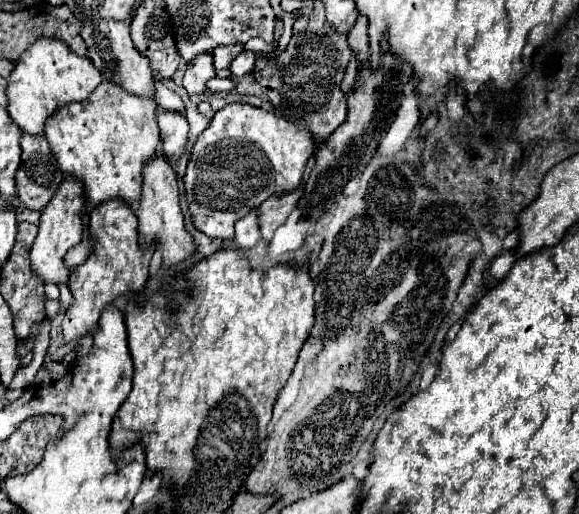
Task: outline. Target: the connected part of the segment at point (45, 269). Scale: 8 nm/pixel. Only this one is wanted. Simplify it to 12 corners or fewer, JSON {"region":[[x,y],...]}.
{"region":[[60,184],[40,216],[30,264],[42,284],[68,284],[64,256],[84,232],[82,184]]}

